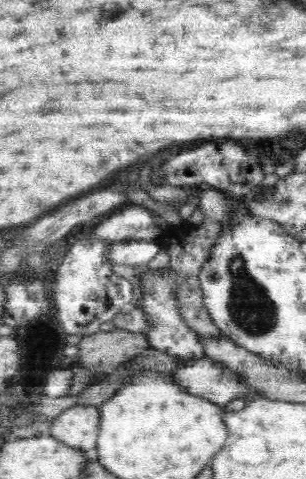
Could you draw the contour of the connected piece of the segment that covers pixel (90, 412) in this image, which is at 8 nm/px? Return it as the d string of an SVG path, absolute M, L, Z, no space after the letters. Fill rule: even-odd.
M75 405L52 421L52 436L78 451L95 449L100 426L100 407Z

